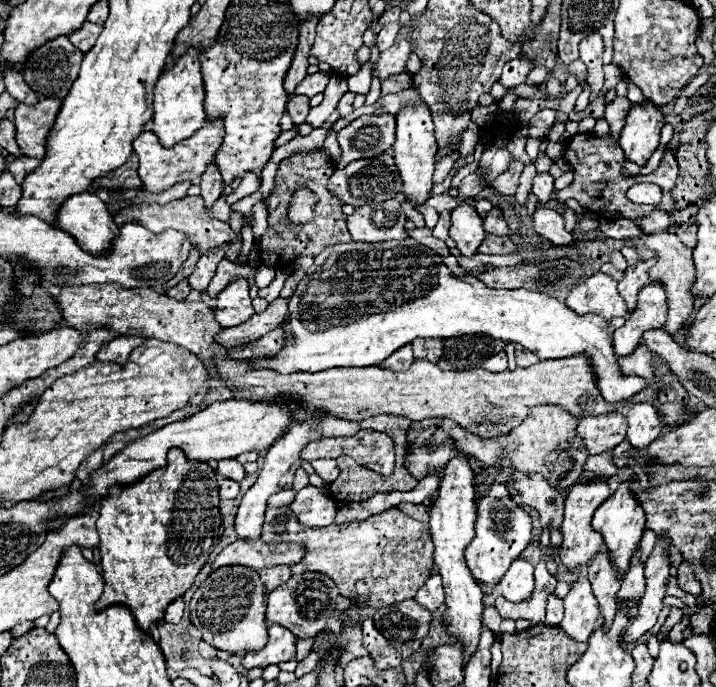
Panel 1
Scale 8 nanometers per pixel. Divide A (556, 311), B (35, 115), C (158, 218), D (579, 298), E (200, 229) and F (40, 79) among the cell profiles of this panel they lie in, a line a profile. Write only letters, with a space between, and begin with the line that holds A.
A
B
C E
D
F

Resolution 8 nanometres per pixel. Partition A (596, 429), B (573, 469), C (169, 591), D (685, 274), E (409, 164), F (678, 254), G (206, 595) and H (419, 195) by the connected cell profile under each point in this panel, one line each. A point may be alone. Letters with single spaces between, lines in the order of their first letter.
A
B
C
D F
E H
G

